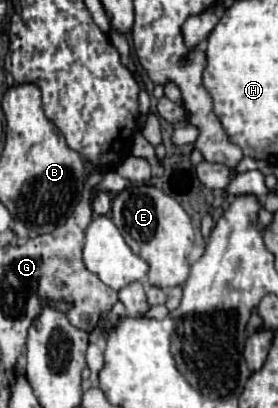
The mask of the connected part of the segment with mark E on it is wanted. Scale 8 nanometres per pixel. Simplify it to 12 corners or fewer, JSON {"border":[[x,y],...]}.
{"border":[[130,186],[112,220],[148,266],[148,282],[180,286],[194,230],[154,186]]}

